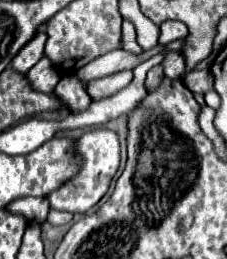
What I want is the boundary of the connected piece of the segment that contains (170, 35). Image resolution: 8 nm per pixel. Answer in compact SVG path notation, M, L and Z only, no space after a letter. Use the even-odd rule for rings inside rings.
M167 20L167 22L161 24L161 38L159 38L159 44L167 44L167 42L171 42L171 40L179 40L181 34L189 34L187 24L177 22L177 20Z

